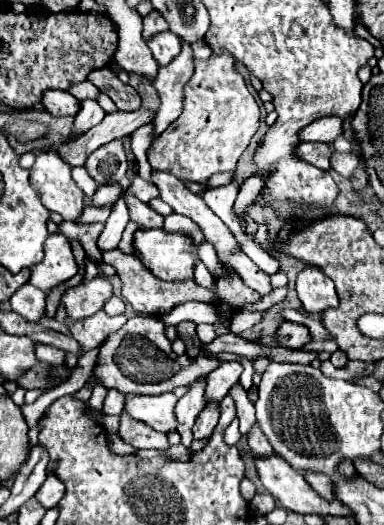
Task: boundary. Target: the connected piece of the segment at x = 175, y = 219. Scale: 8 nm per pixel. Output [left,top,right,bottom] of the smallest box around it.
[163,213,206,245]

